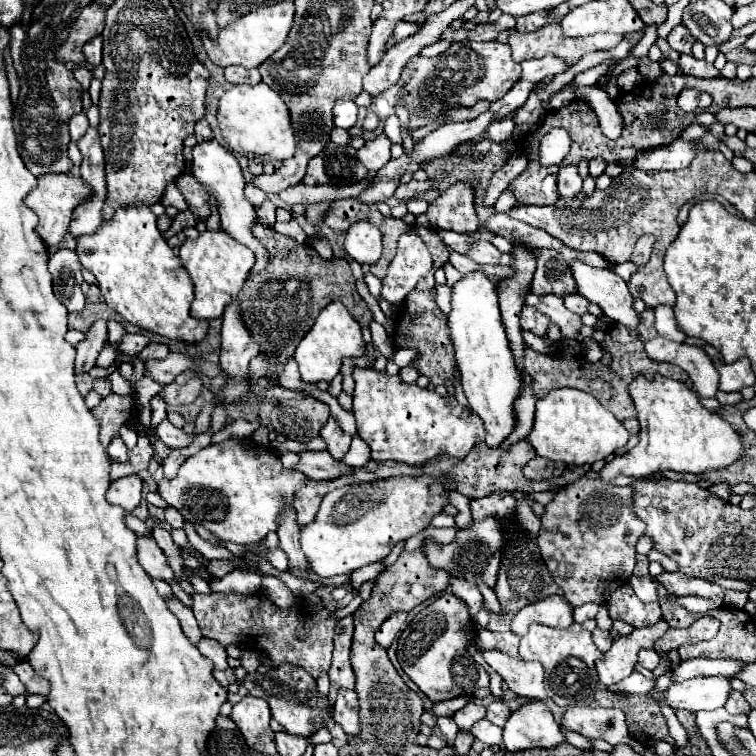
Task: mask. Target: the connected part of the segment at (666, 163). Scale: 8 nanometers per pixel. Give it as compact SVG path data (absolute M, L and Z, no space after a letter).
M676 139L674 143L668 143L666 147L654 147L654 151L644 151L642 155L638 155L638 159L634 159L634 167L644 171L684 169L690 165L690 161L696 155L692 145L694 145L692 141Z

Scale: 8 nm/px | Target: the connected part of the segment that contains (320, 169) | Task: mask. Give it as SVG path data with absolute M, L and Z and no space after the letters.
M328 143L320 155L310 159L304 185L350 185L368 175L366 167L358 163L356 149L350 145Z

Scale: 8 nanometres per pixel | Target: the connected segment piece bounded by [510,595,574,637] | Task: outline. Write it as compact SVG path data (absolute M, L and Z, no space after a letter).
M550 595L538 603L526 605L516 613L516 617L510 623L510 631L518 637L522 637L528 629L530 623L542 623L546 627L570 627L574 623L572 619L572 605L560 597L560 595Z

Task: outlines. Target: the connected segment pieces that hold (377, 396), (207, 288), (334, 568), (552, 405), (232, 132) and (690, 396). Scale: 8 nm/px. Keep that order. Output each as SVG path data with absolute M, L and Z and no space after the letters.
M354 367L352 377L356 381L354 417L358 435L368 443L372 459L378 463L400 461L408 465L422 465L442 453L462 459L478 441L484 441L486 429L480 417L448 393L442 397L434 389L404 383L398 375L390 377L372 367Z
M204 231L198 239L186 239L180 247L180 259L194 281L194 301L190 315L196 319L218 319L230 305L230 299L238 295L254 265L254 253L232 239L226 231Z
M438 475L438 477L390 477L390 479L376 479L370 483L360 483L360 485L346 485L342 489L330 491L318 509L316 521L306 525L300 533L300 545L302 551L310 563L310 569L322 577L332 577L332 575L344 575L352 573L368 563L382 561L396 543L406 541L408 537L424 531L432 517L442 513L442 509L450 503L448 497L448 487L446 483L454 481L452 475Z
M554 389L544 399L536 401L534 427L526 441L536 449L538 457L560 461L564 465L592 465L598 459L606 459L628 443L628 431L624 425L606 411L590 393L578 389Z
M266 83L252 85L234 85L220 97L218 123L226 147L238 155L252 155L262 159L284 161L290 159L296 151L294 129L290 123L290 111L282 97L274 93Z
M654 373L652 379L638 375L630 383L630 397L640 421L640 443L624 455L616 455L600 471L602 481L614 481L618 475L646 477L662 469L680 473L704 473L706 469L718 469L732 465L742 455L742 439L716 413L698 403L698 395L684 383Z

